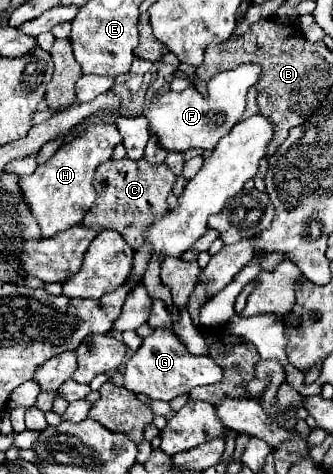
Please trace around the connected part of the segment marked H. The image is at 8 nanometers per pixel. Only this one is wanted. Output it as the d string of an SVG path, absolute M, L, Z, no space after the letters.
M97 123L87 125L83 133L79 133L69 143L61 145L51 159L47 159L43 165L37 167L33 175L19 177L19 185L23 189L23 195L27 203L31 205L31 213L41 225L43 237L53 237L59 231L71 229L79 225L85 217L85 213L95 203L95 191L93 191L93 175L95 169L111 159L115 145L121 143L121 135L115 125L111 123Z

